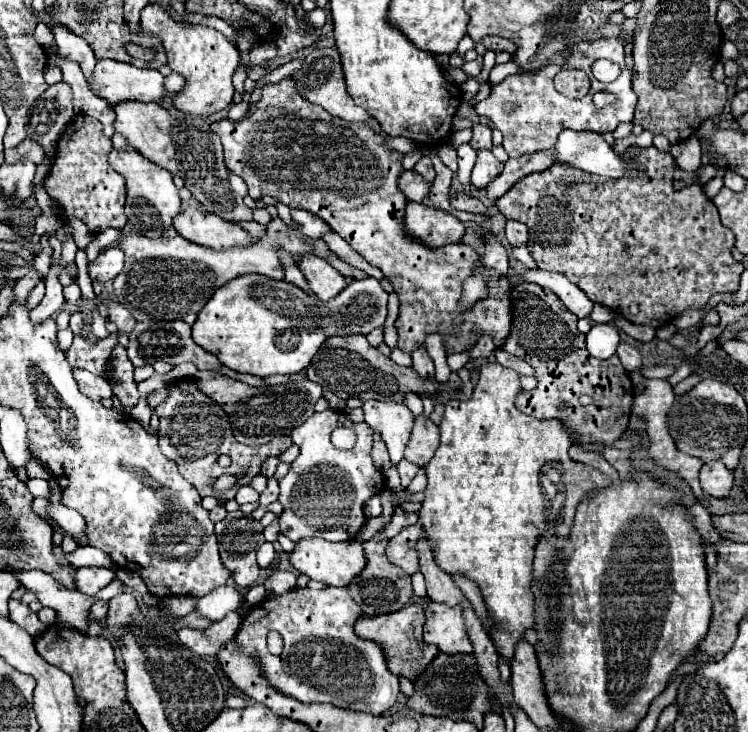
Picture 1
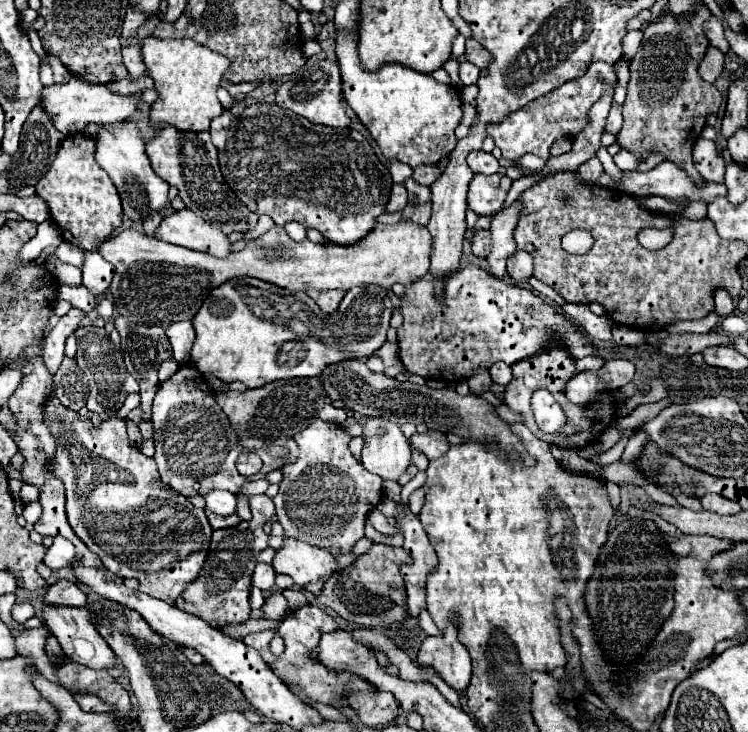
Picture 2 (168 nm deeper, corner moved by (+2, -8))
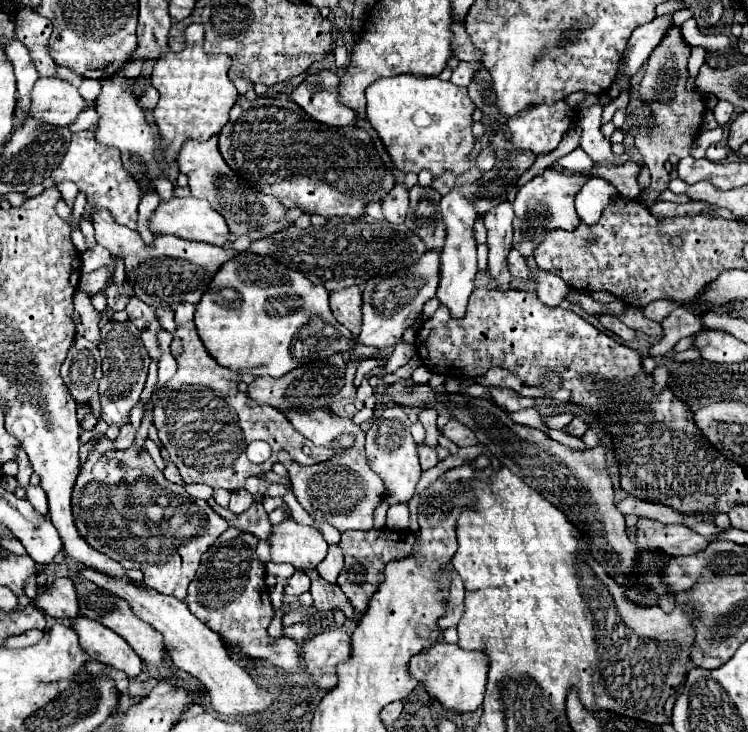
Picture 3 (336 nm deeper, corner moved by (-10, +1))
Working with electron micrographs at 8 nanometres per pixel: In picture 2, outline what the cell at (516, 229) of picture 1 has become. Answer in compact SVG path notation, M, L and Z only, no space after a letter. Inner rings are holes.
M516 249L516 253L508 257L508 273L516 283L532 277L532 257L530 257L530 253Z

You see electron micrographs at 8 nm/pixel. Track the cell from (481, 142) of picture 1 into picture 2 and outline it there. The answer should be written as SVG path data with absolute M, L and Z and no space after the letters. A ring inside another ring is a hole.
M484 149L470 151L470 155L468 155L468 167L474 173L496 173L500 169L498 159L492 153L484 151Z

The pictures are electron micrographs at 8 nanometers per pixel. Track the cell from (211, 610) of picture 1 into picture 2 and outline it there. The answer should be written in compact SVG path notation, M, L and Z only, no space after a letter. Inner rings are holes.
M272 593L270 597L268 597L268 601L266 601L266 605L262 607L262 609L252 610L250 613L250 617L252 619L260 619L260 617L268 617L268 619L282 619L286 613L290 611L290 607L288 607L288 601L284 599L284 595L282 593Z

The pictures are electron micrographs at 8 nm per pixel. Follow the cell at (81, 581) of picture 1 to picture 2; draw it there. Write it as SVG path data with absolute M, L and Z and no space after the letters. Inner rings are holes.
M60 579L48 587L44 595L44 603L52 605L70 605L70 607L84 607L88 603L88 595L80 589L78 583Z

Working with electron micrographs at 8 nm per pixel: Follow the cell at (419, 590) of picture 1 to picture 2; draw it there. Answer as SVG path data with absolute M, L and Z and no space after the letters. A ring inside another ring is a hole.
M426 609L421 611L418 617L418 621L421 628L428 636L440 634L438 627L436 626L432 617L430 616L429 612Z

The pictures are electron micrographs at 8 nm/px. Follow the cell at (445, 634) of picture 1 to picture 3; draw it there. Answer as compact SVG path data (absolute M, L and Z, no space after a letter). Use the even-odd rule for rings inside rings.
M434 644L432 648L412 656L410 660L410 674L424 684L426 692L436 698L442 708L454 714L470 714L476 712L484 702L486 692L486 664L488 658L482 652L468 652L460 650L456 644Z

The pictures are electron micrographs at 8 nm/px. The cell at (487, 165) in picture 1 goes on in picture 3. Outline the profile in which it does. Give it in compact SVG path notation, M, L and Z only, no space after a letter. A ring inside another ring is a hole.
M502 202L484 216L488 228L488 272L498 290L510 290L512 274L508 270L508 252L512 248L512 218L514 210L510 202Z

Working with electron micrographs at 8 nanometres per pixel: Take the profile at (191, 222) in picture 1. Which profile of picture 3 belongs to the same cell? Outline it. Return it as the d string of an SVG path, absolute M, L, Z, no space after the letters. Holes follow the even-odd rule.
M194 196L188 198L170 198L166 202L162 202L156 212L152 214L150 220L150 230L156 236L164 236L164 234L172 234L184 240L194 240L194 242L206 242L206 244L214 244L214 246L224 246L228 242L228 224L226 220L214 212L214 208L206 202L206 200L198 200Z

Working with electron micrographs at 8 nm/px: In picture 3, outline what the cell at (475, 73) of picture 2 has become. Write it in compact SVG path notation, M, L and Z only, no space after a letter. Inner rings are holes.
M460 62L460 64L454 68L450 82L456 84L456 86L468 86L480 66L482 66L480 62Z

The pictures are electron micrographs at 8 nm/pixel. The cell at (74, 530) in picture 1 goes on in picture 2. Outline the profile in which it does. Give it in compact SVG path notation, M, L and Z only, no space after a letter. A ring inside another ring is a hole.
M34 501L34 503L28 503L26 507L24 507L24 519L28 521L28 523L36 523L38 519L40 519L40 515L42 515L42 507L40 507L40 503L38 501Z

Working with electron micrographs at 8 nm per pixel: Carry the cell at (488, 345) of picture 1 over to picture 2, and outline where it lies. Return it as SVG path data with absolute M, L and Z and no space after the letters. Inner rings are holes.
M484 367L476 369L476 373L468 377L468 385L470 385L470 393L476 393L476 395L480 395L486 389L490 389L492 379L490 379L488 369L484 369Z

